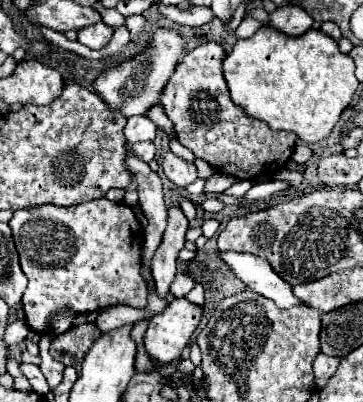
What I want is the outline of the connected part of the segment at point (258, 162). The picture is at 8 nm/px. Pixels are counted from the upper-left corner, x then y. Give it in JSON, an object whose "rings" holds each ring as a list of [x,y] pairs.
{"rings":[[[215,42],[201,44],[189,52],[177,64],[175,74],[169,78],[169,84],[163,90],[161,104],[165,114],[173,122],[181,144],[195,156],[209,162],[217,172],[241,180],[273,174],[289,162],[297,136],[293,136],[293,132],[271,130],[269,124],[247,116],[241,106],[231,100],[221,68],[223,58],[225,50]]]}

